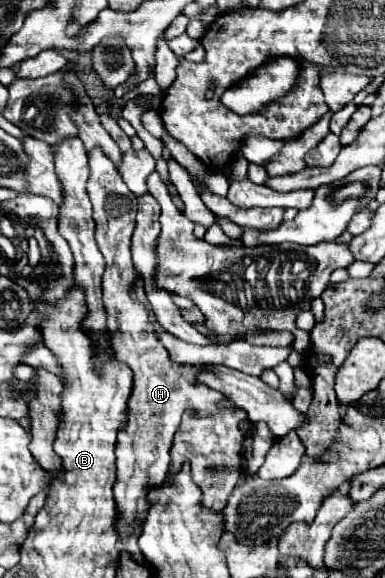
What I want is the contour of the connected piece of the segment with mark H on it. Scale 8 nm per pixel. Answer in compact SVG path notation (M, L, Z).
M100 147L90 149L88 159L88 195L92 201L92 219L96 223L96 243L106 261L102 289L104 307L108 313L108 329L112 333L112 349L116 359L126 363L134 373L134 389L128 399L128 425L118 433L118 479L114 485L114 497L120 511L118 531L120 537L126 537L132 531L132 523L146 517L146 491L150 491L150 487L158 487L158 483L166 479L170 467L170 445L180 425L182 413L186 409L194 409L200 415L212 415L214 411L218 411L218 403L224 399L224 395L196 383L196 375L198 371L202 371L198 365L170 361L168 351L162 347L152 331L148 311L144 309L144 305L130 299L130 287L136 279L130 257L130 237L136 223L138 199L130 193L126 183L120 179L116 165L104 155Z

